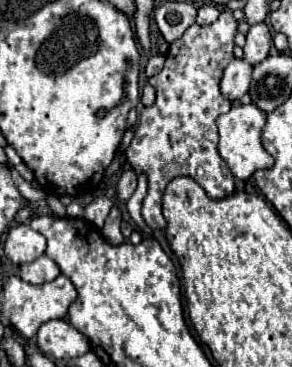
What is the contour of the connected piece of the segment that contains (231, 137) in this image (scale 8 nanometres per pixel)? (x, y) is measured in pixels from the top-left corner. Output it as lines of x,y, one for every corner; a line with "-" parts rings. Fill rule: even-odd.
234,103
232,109
224,115
220,115
216,119
218,125
218,133
220,133
220,143
218,143
218,151
222,155
222,159
226,161
228,169
232,171
232,175
236,179
248,179
252,177
258,169
270,169
274,165
272,155
268,155
260,143
260,133
262,127
266,123
266,113
262,109
258,109
254,103
242,105
242,103

